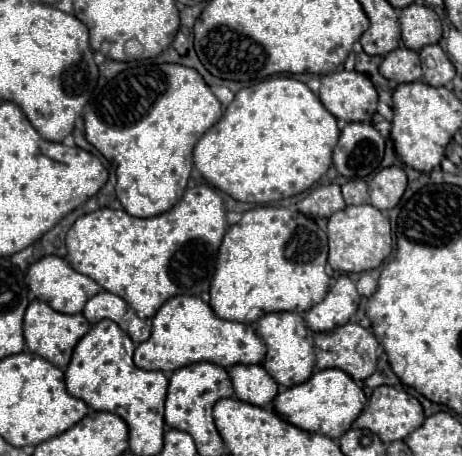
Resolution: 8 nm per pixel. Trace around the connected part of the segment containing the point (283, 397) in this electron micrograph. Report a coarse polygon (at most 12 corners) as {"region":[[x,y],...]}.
{"region":[[317,370],[281,392],[277,414],[339,438],[367,398],[349,374]]}

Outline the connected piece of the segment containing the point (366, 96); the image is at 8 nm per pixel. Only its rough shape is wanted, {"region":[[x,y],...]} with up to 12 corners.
{"region":[[361,72],[321,76],[319,100],[345,122],[369,122],[377,90]]}

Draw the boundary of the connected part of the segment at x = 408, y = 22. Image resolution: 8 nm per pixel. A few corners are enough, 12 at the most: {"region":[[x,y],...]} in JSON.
{"region":[[409,4],[399,12],[407,48],[441,40],[439,16],[429,6]]}

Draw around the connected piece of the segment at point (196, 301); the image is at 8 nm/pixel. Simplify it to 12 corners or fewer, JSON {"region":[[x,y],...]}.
{"region":[[199,296],[169,298],[135,348],[141,370],[261,364],[253,326]]}

